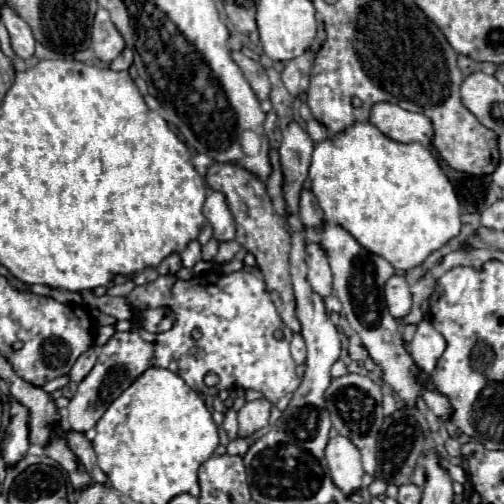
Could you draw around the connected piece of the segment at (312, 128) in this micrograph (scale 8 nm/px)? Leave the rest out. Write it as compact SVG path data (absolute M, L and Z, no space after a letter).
M310 120L308 122L308 134L314 142L320 142L320 140L328 138L328 128L324 128L324 124L320 124L318 120Z

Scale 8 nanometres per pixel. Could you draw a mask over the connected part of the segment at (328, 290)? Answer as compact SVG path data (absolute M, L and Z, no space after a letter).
M316 242L306 244L306 264L308 264L308 282L312 290L326 298L332 294L332 272L328 268L326 252Z

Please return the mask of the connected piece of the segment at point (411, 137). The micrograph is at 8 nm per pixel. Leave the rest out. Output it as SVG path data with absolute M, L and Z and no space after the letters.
M390 102L374 104L370 122L382 134L386 134L396 142L420 142L424 146L430 146L434 136L434 128L428 116L420 112L408 112L398 104Z

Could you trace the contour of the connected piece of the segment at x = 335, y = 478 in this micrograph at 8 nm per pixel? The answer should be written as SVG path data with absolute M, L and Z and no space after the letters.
M346 436L330 438L326 446L326 462L332 476L332 482L344 492L350 494L362 484L362 462L358 448Z

